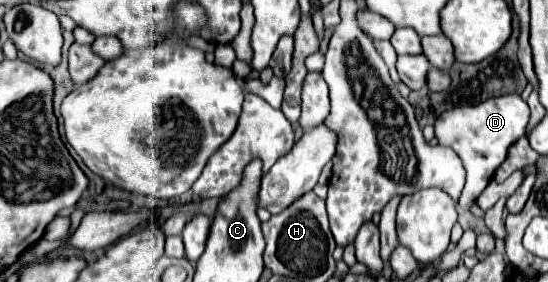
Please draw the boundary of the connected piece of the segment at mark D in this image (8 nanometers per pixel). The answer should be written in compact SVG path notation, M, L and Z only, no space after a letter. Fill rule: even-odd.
M520 94L498 96L498 98L492 98L492 100L474 104L474 106L458 106L458 108L442 112L436 118L434 128L436 128L438 144L450 146L464 160L466 186L458 200L458 204L462 208L470 208L470 204L474 204L474 200L480 196L480 192L494 178L496 168L500 168L500 164L506 160L508 148L520 136L524 136L528 118L530 118L530 108L520 98Z

